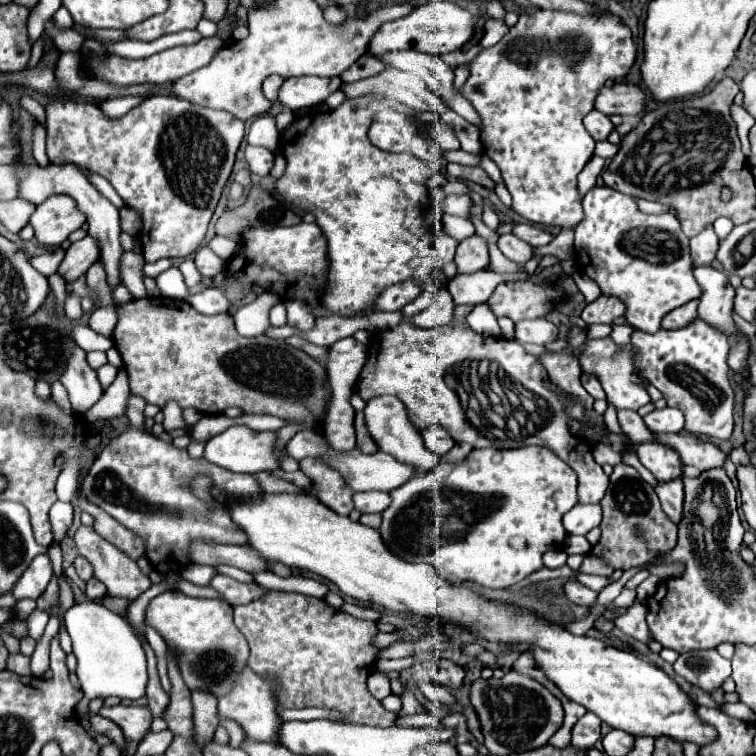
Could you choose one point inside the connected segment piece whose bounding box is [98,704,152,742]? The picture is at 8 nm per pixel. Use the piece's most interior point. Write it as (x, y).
(135, 721)

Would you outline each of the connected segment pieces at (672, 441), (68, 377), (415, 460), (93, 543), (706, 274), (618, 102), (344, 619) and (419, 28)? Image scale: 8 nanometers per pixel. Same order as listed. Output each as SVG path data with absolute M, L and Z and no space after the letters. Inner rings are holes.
M688 432L654 434L654 442L676 450L680 454L682 464L696 466L698 470L720 468L726 460L726 454L714 442L702 440L696 434L688 434Z
M82 348L74 350L74 356L70 358L70 364L68 364L66 372L62 374L60 382L66 386L76 414L82 414L88 408L92 408L104 394L104 390L98 382L96 370L92 370L88 366L86 352Z
M378 396L378 398L370 400L364 408L364 416L366 416L366 428L382 452L396 456L396 460L400 460L400 462L414 464L418 474L430 470L438 462L438 458L430 450L424 448L424 440L422 440L420 432L410 424L406 406L396 396Z
M80 526L74 534L74 542L76 542L76 548L78 552L92 564L94 568L94 576L106 584L108 592L114 594L114 596L122 596L122 598L128 598L128 600L136 600L142 592L146 592L150 588L150 578L138 568L138 564L128 558L120 548L116 548L114 544L110 544L108 540L104 540L100 534L94 532L94 528L90 526Z
M698 266L694 270L694 276L702 286L702 298L698 308L702 320L714 326L716 330L724 332L730 346L736 346L738 344L736 336L740 336L740 330L732 318L734 290L726 284L726 274L714 270L712 266Z
M614 84L612 88L602 88L596 100L596 110L606 116L638 116L646 110L646 94L636 84Z
M270 590L246 606L236 606L234 624L250 646L248 668L276 682L278 708L328 708L342 712L344 722L394 726L398 714L384 710L366 688L370 668L380 654L372 644L378 634L376 622L358 620L320 598Z
M432 2L414 8L408 16L382 24L368 42L368 54L380 58L392 50L418 50L434 56L442 56L454 50L460 50L474 34L476 18L470 16L468 10L452 4L452 2Z

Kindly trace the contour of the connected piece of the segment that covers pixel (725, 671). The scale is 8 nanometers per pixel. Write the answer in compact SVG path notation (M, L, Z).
M698 650L682 654L672 668L688 684L698 686L706 694L718 690L732 674L730 662L722 658L716 650Z

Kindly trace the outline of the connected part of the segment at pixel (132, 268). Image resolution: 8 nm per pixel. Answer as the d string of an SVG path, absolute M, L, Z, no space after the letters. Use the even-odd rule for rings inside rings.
M122 252L120 256L120 272L122 282L128 286L128 290L134 294L134 298L144 298L144 256L136 252Z

